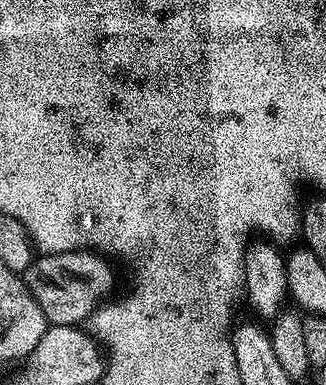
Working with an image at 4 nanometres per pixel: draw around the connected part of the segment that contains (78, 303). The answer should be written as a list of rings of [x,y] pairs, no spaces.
[[[94,250],[49,252],[32,261],[25,273],[27,289],[33,294],[37,306],[41,306],[41,314],[45,314],[48,325],[79,326],[86,316],[95,316],[100,307],[98,304],[110,294],[115,284],[115,272],[110,262]]]

